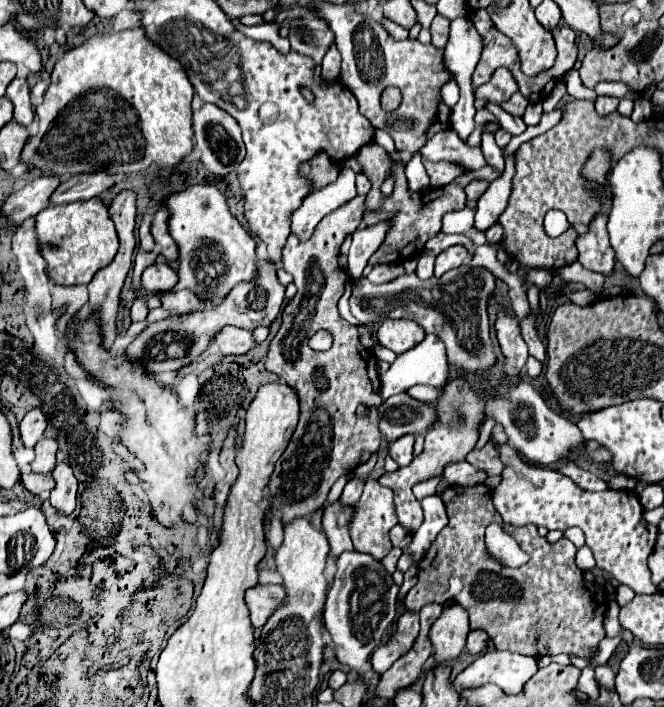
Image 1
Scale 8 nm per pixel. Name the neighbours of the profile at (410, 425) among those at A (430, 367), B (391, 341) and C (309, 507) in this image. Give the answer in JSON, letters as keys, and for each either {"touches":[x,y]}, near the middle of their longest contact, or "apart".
{"A":{"touches":[394,394]},"B":"apart","C":{"touches":[378,428]}}

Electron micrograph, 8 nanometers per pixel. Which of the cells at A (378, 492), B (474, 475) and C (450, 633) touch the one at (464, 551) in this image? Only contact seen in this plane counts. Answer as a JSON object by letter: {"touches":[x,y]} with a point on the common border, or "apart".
{"A":"apart","B":{"touches":[465,487]},"C":{"touches":[465,610]}}

